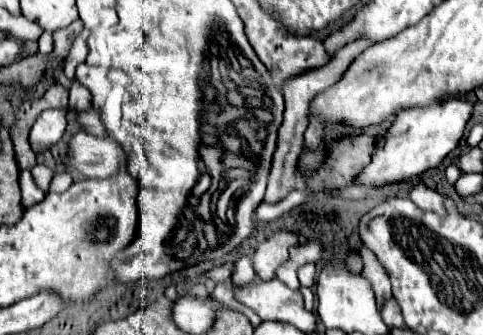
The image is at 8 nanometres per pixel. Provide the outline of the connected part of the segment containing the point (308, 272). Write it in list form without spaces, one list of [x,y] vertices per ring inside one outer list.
[[[305,264],[305,266],[301,266],[297,274],[299,274],[301,286],[311,288],[311,286],[315,284],[315,264]]]

